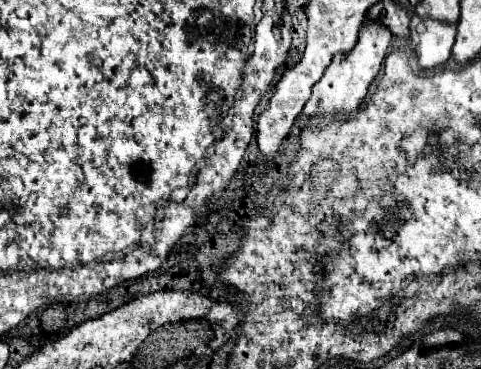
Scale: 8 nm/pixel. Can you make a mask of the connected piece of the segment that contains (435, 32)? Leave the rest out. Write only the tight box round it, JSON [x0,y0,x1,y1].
[410,15,456,69]

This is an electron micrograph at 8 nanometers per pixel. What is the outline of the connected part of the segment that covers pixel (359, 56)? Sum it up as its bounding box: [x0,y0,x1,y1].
[302,21,392,117]

